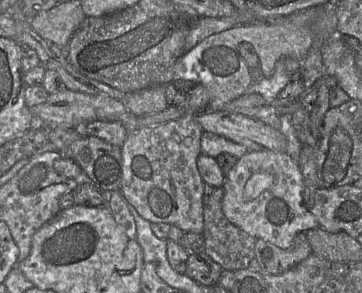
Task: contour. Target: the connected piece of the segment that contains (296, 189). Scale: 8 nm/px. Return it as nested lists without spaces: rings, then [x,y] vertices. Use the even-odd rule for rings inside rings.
[[[272,150],[248,151],[224,176],[222,212],[229,222],[255,239],[262,239],[281,249],[292,248],[295,236],[320,227],[318,219],[304,203],[304,180],[298,164],[286,153]],[[257,172],[274,175],[274,184],[258,197],[248,200],[244,194],[247,180]]]

